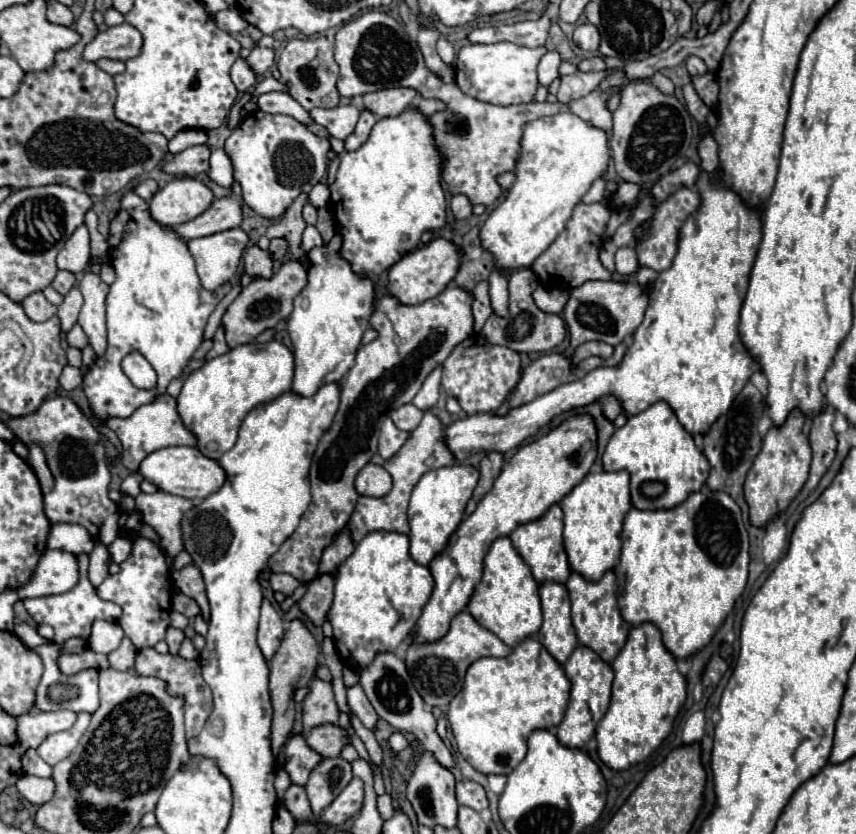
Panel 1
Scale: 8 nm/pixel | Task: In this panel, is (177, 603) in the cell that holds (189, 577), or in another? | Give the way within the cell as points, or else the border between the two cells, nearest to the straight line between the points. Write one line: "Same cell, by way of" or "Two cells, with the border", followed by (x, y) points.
Two cells, with the border (175, 591), (184, 593), (185, 595), (188, 595), (189, 597), (193, 598), (200, 607), (200, 614)

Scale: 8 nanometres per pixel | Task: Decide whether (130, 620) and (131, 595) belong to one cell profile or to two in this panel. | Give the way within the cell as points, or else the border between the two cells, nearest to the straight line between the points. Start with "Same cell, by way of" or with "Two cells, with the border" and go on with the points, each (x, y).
Same cell, by way of (136, 612)

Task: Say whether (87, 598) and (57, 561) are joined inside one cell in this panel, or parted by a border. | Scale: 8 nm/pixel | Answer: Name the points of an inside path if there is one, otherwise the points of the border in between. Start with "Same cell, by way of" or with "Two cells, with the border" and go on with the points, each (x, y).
Two cells, with the border (23, 600), (46, 597), (47, 595), (60, 595), (73, 589), (79, 582), (77, 557)

